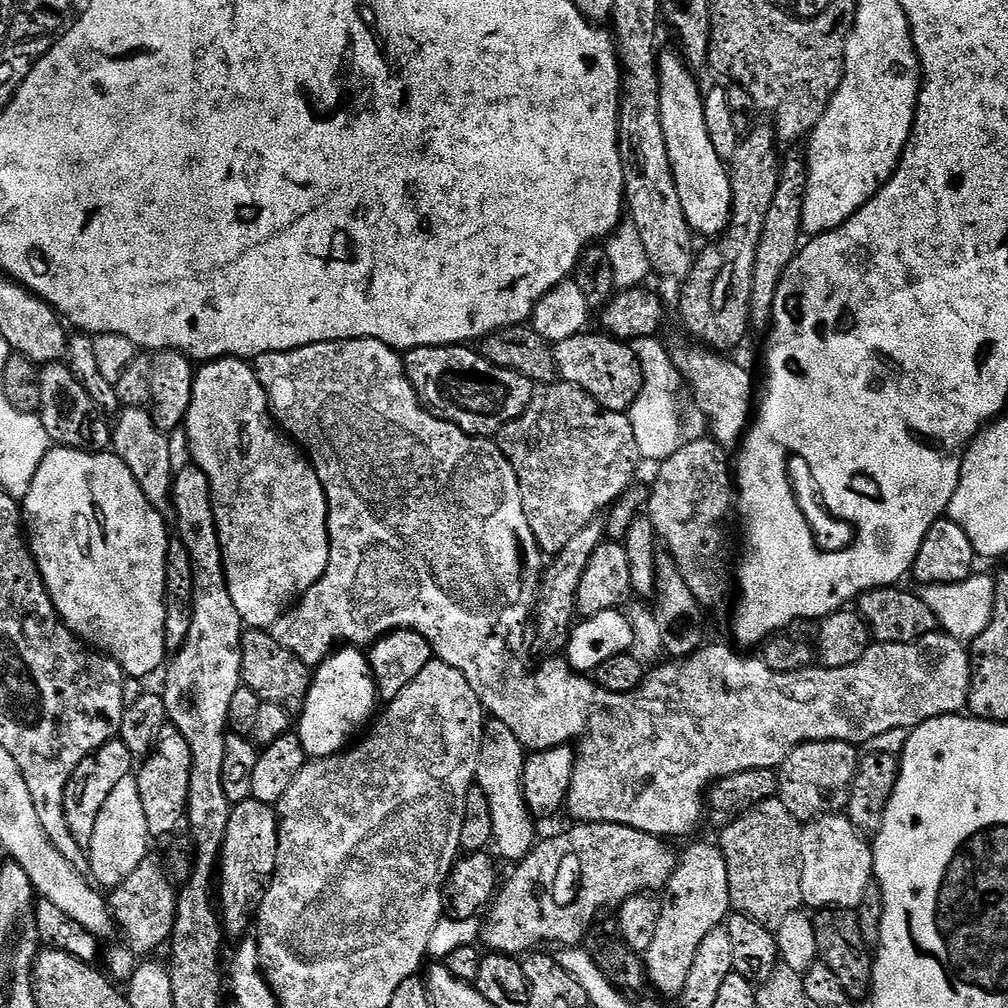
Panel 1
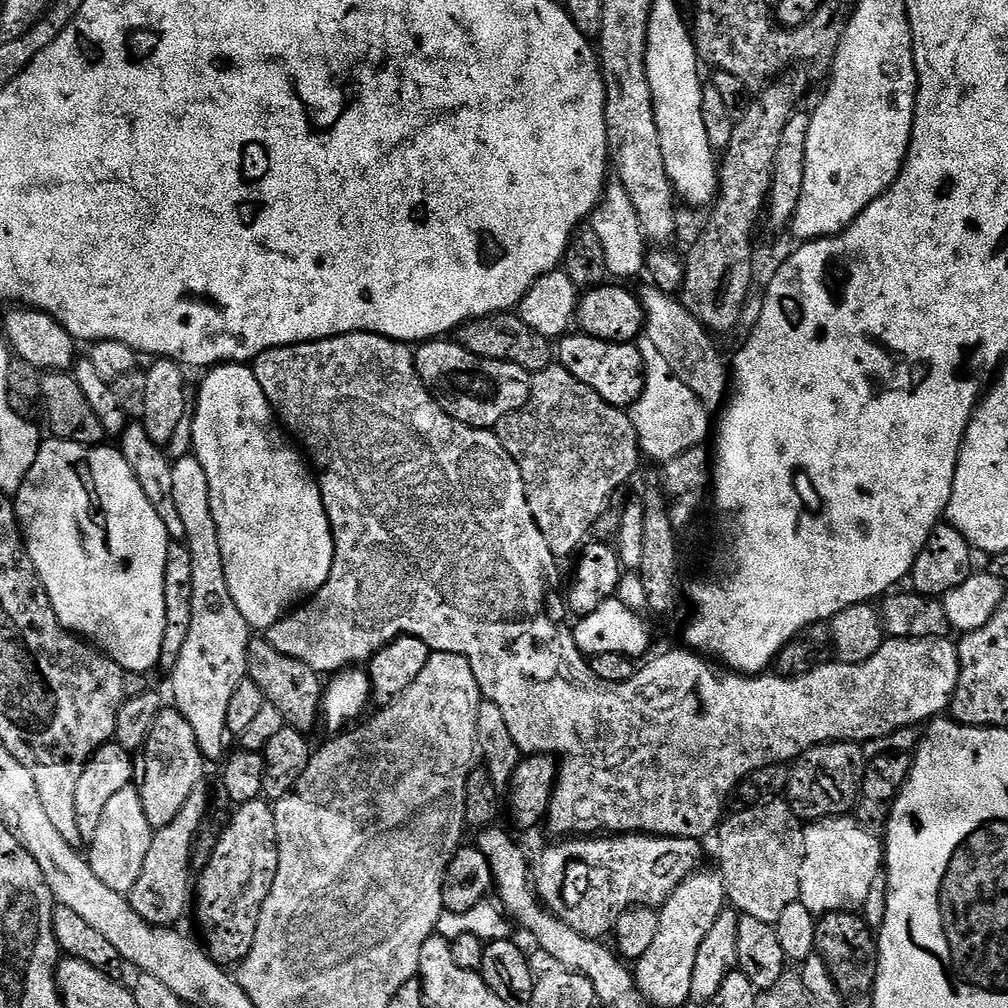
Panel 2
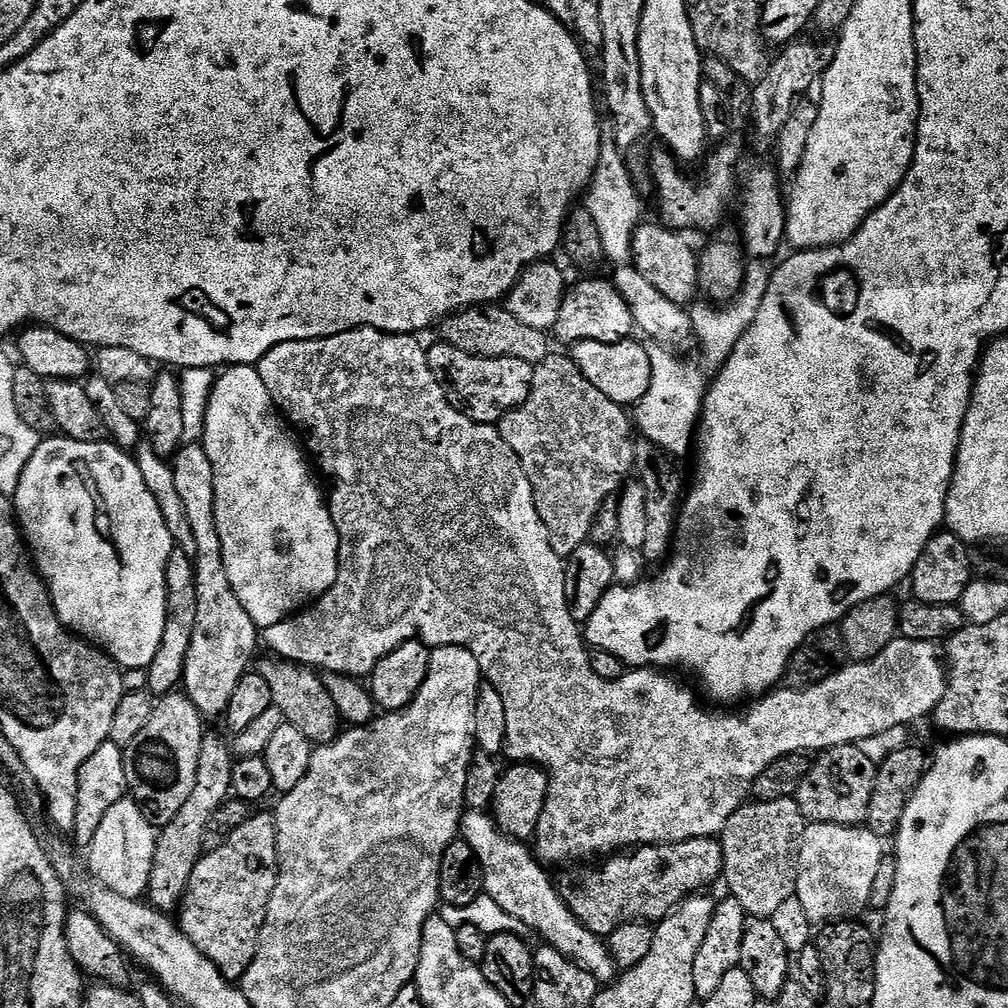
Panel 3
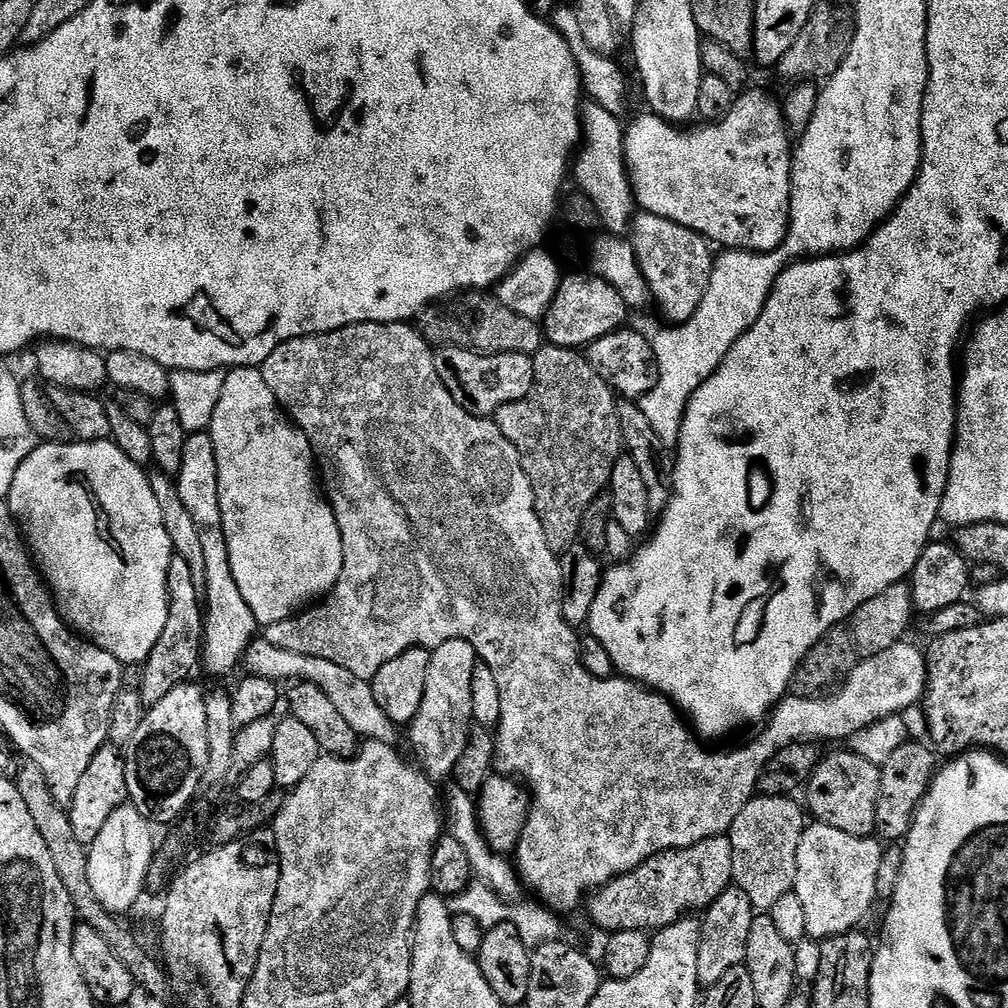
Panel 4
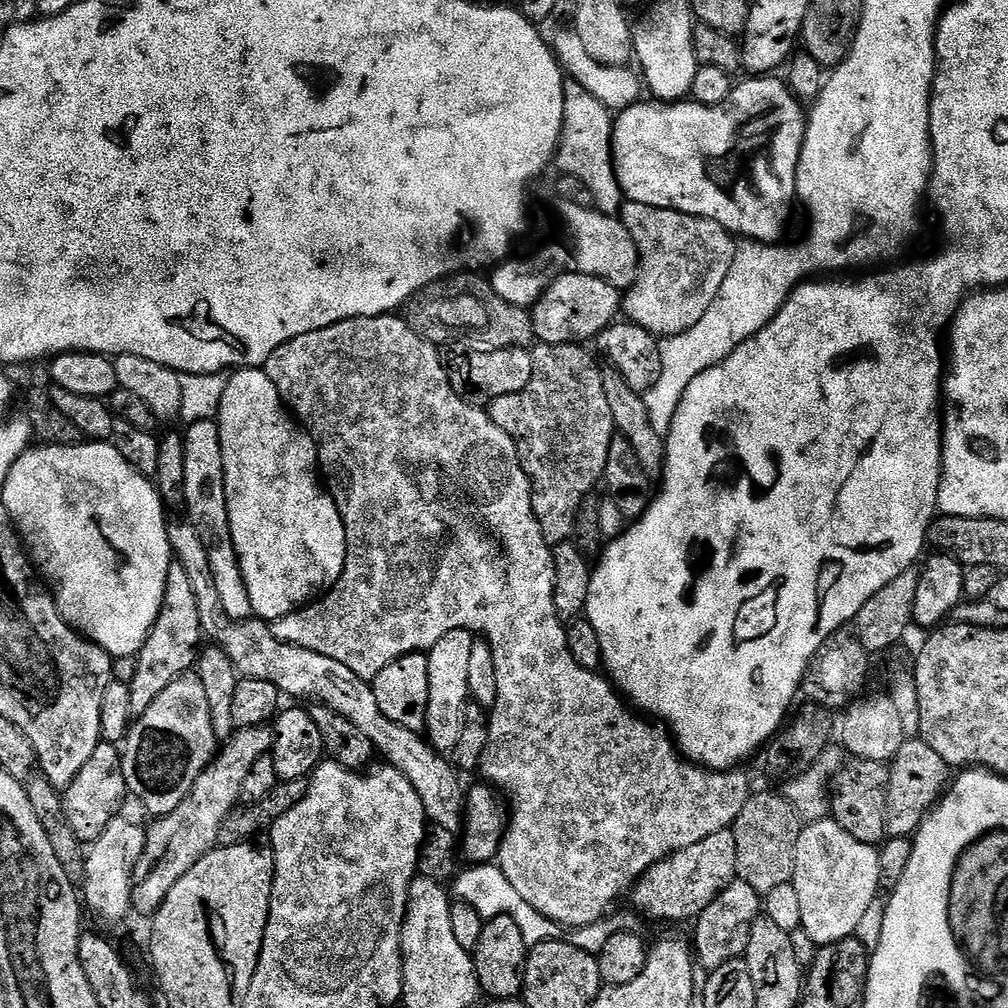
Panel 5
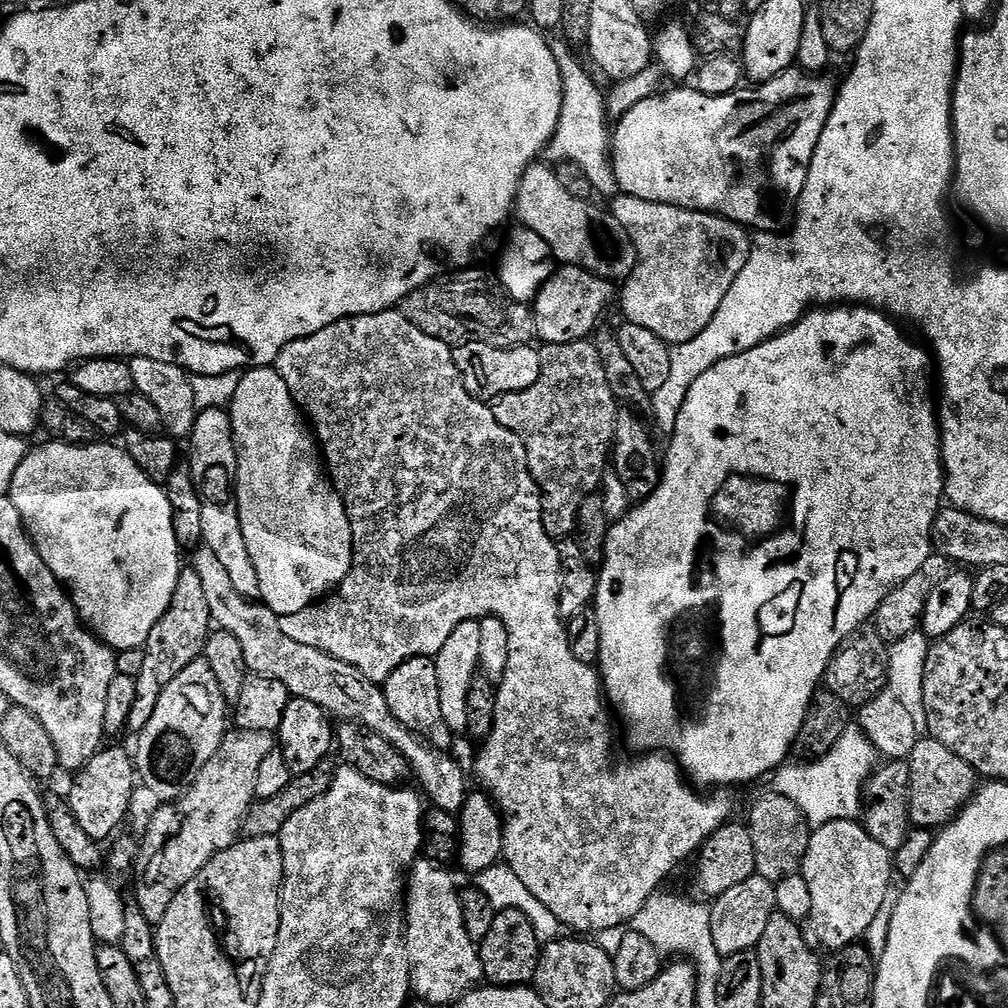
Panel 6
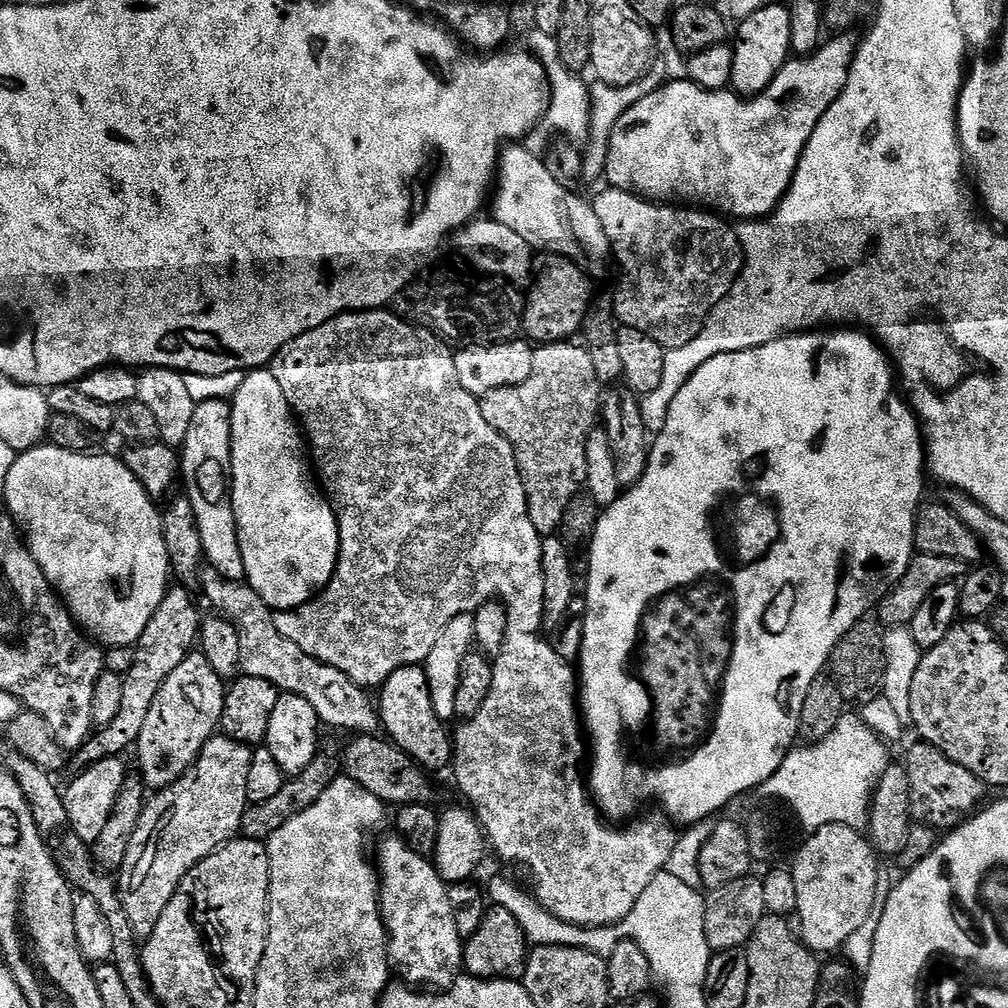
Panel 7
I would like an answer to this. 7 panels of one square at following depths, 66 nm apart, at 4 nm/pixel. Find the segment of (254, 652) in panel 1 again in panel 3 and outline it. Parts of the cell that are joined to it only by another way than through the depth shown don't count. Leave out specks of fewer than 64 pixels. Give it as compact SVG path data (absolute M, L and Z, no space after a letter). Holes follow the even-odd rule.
M267 659L258 664L258 670L262 674L262 678L266 680L267 685L270 686L272 707L282 710L284 723L300 730L313 746L333 744L342 731L342 721L340 719L340 711L334 706L334 698L330 698L330 694L324 688L321 673L305 668L303 664L293 664L291 660Z

